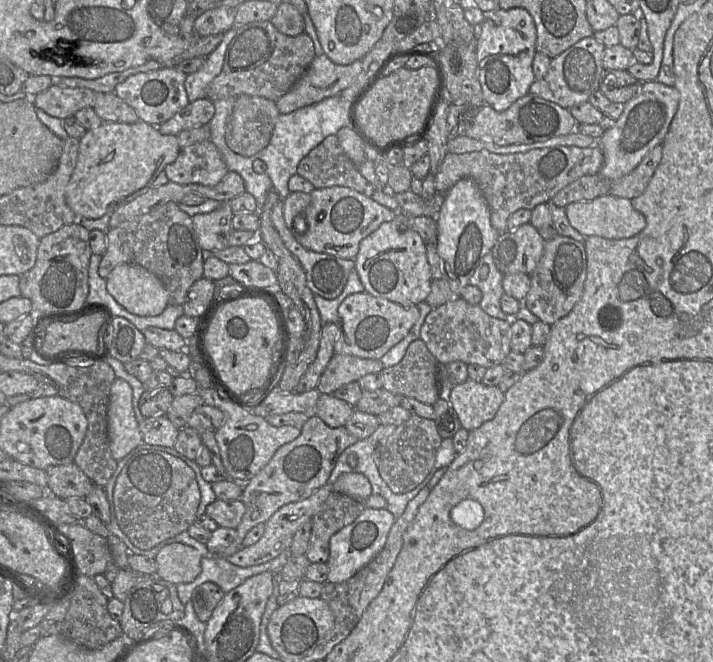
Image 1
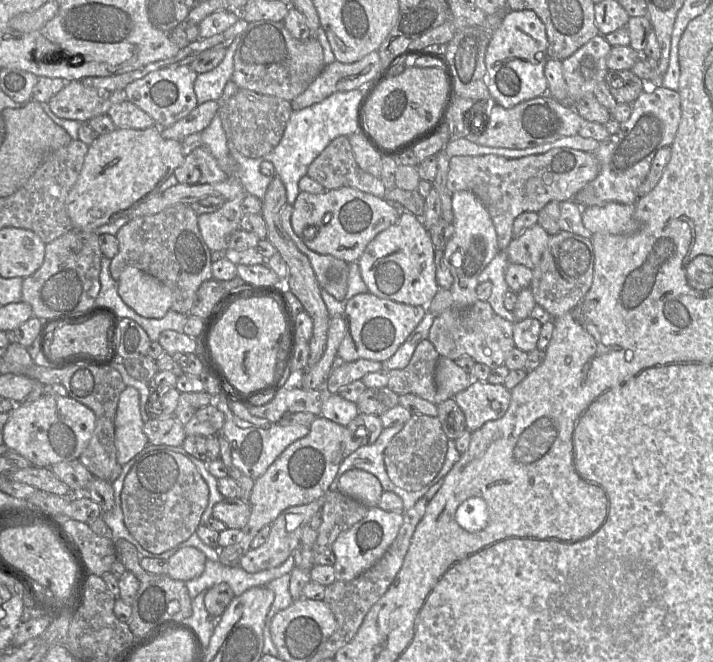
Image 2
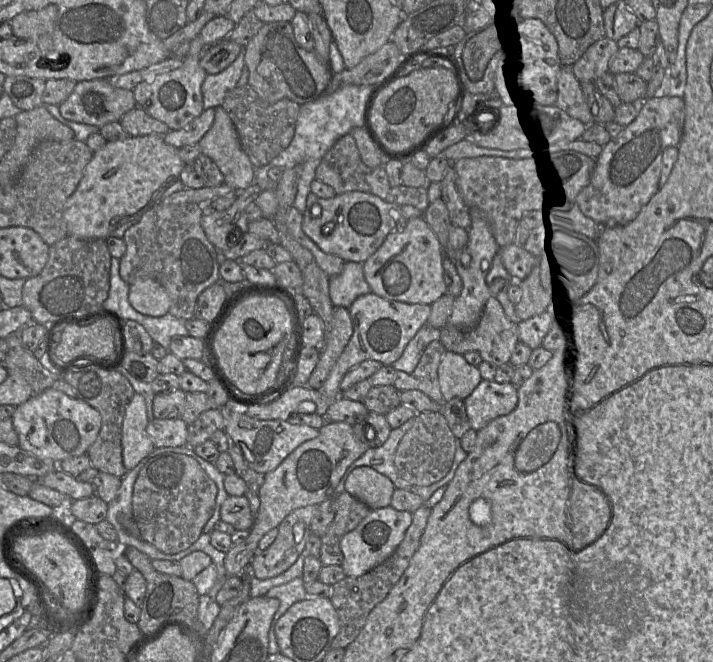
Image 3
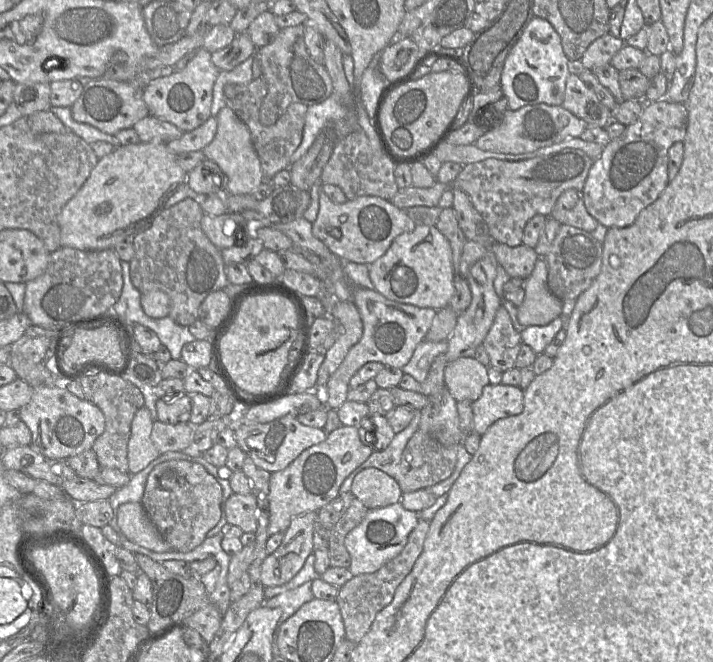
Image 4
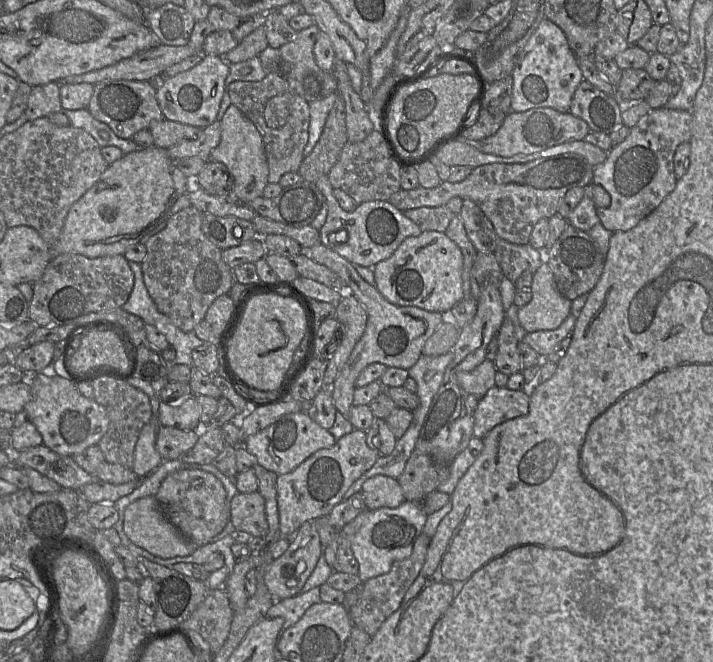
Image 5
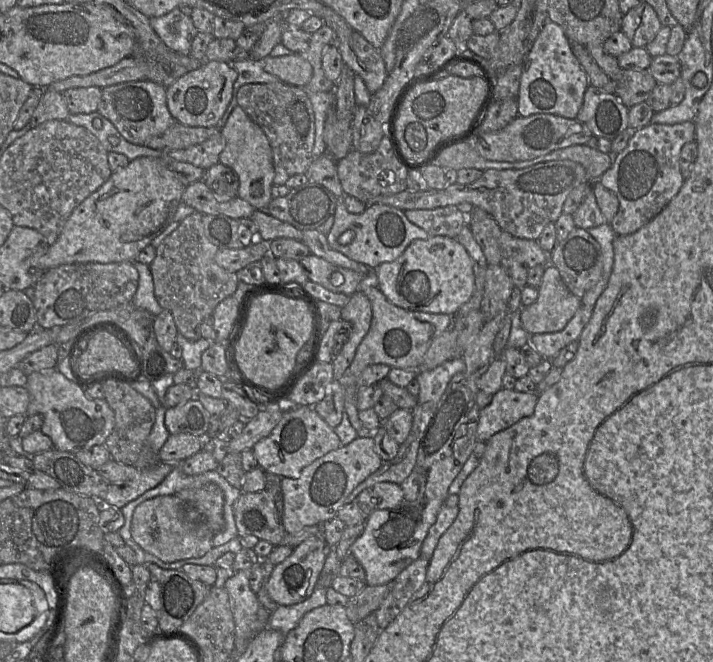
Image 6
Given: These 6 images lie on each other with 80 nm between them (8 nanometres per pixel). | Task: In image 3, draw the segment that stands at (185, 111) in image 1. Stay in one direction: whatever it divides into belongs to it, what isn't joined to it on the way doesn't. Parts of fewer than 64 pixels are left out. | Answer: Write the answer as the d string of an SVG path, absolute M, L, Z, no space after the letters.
M215 108L204 109L203 112L187 126L179 130L170 130L163 136L163 139L167 144L178 149L184 146L198 144L211 128L214 118Z

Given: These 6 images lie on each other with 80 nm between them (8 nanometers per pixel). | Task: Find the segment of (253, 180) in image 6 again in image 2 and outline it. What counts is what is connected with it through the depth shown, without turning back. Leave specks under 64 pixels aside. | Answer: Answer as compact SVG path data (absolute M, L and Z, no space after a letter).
M218 113L201 132L202 146L217 160L221 170L228 176L235 176L237 165L228 148L228 139Z

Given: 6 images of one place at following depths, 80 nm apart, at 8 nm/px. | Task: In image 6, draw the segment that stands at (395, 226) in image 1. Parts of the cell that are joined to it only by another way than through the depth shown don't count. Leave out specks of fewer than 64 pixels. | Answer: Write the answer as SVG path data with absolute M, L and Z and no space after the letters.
M430 236L412 241L394 261L376 268L378 288L397 307L409 311L453 316L473 295L473 262L456 238Z

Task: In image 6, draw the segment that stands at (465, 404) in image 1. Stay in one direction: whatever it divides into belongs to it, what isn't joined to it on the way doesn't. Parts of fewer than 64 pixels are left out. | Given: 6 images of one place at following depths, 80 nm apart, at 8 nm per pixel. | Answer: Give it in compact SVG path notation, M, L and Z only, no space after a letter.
M502 388L493 395L490 404L480 409L477 439L486 443L497 432L512 426L522 418L532 416L535 411L537 400L537 393L521 393L515 390Z

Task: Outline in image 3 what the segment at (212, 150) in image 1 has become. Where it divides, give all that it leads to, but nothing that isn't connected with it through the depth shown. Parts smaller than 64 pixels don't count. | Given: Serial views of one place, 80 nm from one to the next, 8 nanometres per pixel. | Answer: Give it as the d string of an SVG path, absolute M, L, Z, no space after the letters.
M203 153L184 165L178 179L185 187L192 189L220 186L225 183L224 175L218 166Z

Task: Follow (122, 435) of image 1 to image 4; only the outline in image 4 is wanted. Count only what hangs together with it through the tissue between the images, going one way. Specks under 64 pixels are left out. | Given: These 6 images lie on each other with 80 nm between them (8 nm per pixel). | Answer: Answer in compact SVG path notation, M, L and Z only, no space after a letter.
M147 407L140 408L131 423L127 445L128 473L133 475L145 469L160 456L151 440L153 420Z

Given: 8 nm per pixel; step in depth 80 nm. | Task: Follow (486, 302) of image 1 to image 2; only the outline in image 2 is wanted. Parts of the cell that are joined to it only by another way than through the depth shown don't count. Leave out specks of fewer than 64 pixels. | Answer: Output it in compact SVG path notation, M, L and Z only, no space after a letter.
M499 252L488 264L488 266L479 274L478 282L492 283L492 290L488 303L493 308L494 312L503 319L514 323L516 322L515 316L512 311L508 311L504 306L504 295L509 287L505 281L505 270L509 263L505 252Z

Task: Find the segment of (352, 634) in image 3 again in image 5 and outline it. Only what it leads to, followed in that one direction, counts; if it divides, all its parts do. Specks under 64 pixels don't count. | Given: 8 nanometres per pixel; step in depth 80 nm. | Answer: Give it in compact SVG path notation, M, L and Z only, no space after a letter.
M421 533L415 539L412 553L408 558L395 562L388 573L362 582L352 590L357 591L357 599L352 606L346 609L352 625L370 636L379 630L381 625L400 607L407 590L418 577L425 563L429 543L430 538Z

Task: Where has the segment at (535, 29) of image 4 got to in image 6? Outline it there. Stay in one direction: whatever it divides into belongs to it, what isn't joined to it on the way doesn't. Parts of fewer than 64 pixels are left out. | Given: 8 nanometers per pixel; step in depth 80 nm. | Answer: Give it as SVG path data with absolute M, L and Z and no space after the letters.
M548 20L524 62L516 97L518 116L545 113L576 118L589 85L587 74L572 51L572 43L558 24Z

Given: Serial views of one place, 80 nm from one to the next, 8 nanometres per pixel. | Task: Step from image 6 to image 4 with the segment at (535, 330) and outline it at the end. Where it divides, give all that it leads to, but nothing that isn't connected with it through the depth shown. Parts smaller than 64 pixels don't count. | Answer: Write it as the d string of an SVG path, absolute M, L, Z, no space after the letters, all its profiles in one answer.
M538 259L525 280L525 299L517 308L517 319L523 327L544 326L562 315L563 302L549 290L547 277L547 264Z

